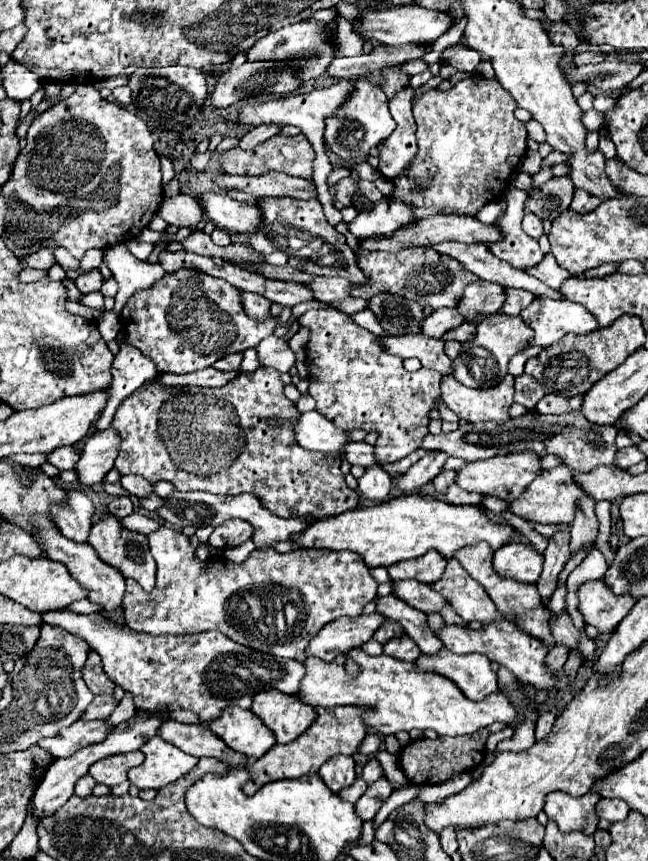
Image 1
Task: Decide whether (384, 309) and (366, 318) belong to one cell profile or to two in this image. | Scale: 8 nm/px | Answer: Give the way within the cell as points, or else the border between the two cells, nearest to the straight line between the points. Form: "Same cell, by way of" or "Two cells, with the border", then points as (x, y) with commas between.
Two cells, with the border (368, 308), (371, 309), (373, 313), (375, 313), (376, 318), (378, 318), (380, 324), (383, 326), (384, 332), (388, 333), (388, 336)

